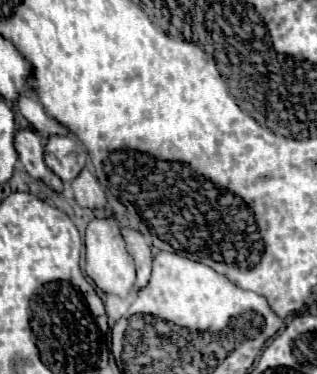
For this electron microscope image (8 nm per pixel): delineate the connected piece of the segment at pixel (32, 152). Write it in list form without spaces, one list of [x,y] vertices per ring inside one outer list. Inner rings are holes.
[[[28,129],[18,131],[16,149],[18,149],[20,163],[24,165],[26,173],[32,179],[44,181],[56,193],[60,193],[64,189],[64,181],[46,167],[46,163],[44,163],[44,147],[42,147],[42,141],[40,141],[40,137],[36,133],[32,133]]]

